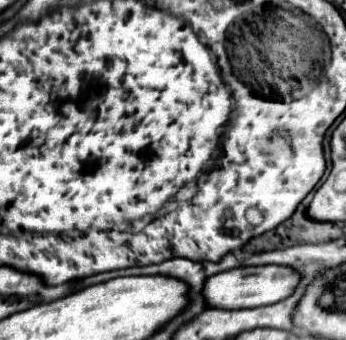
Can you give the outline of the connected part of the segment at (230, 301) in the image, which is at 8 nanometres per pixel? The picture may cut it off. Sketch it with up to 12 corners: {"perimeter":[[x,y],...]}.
{"perimeter":[[243,266],[207,278],[211,308],[281,302],[299,286],[291,266]]}

